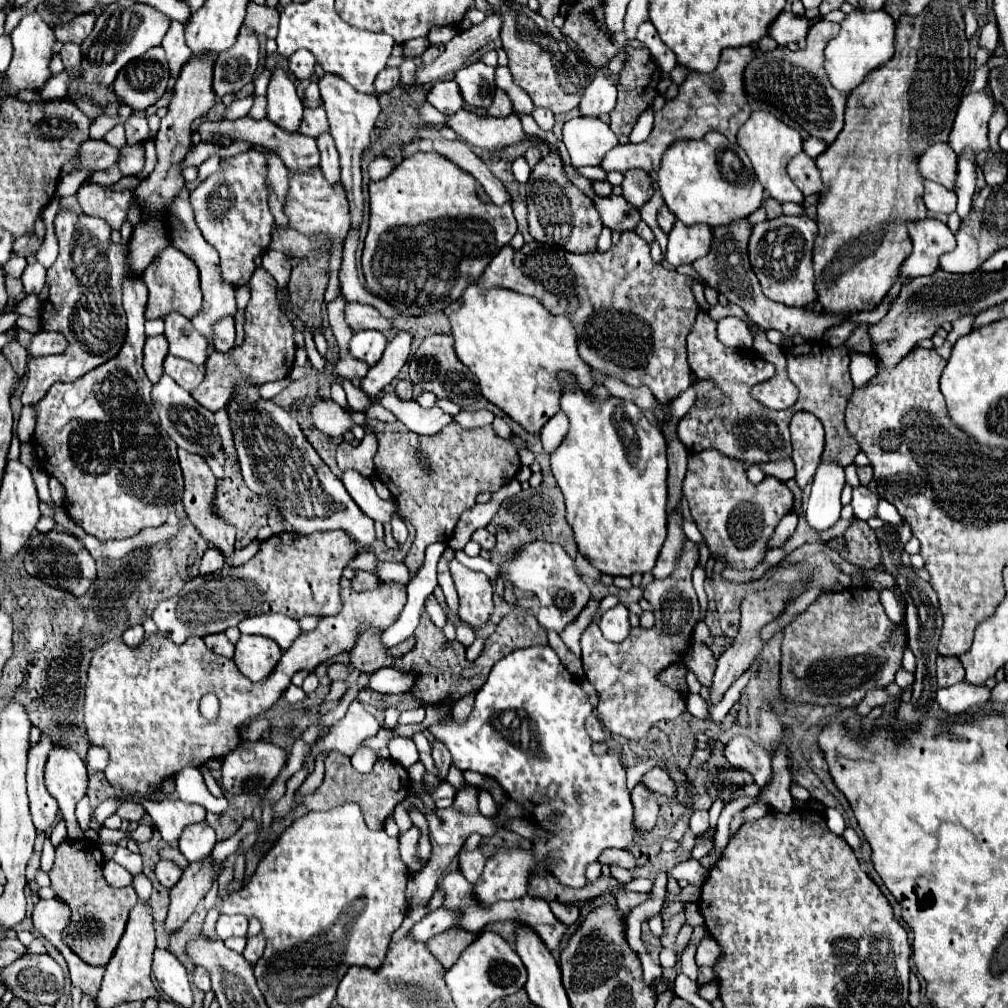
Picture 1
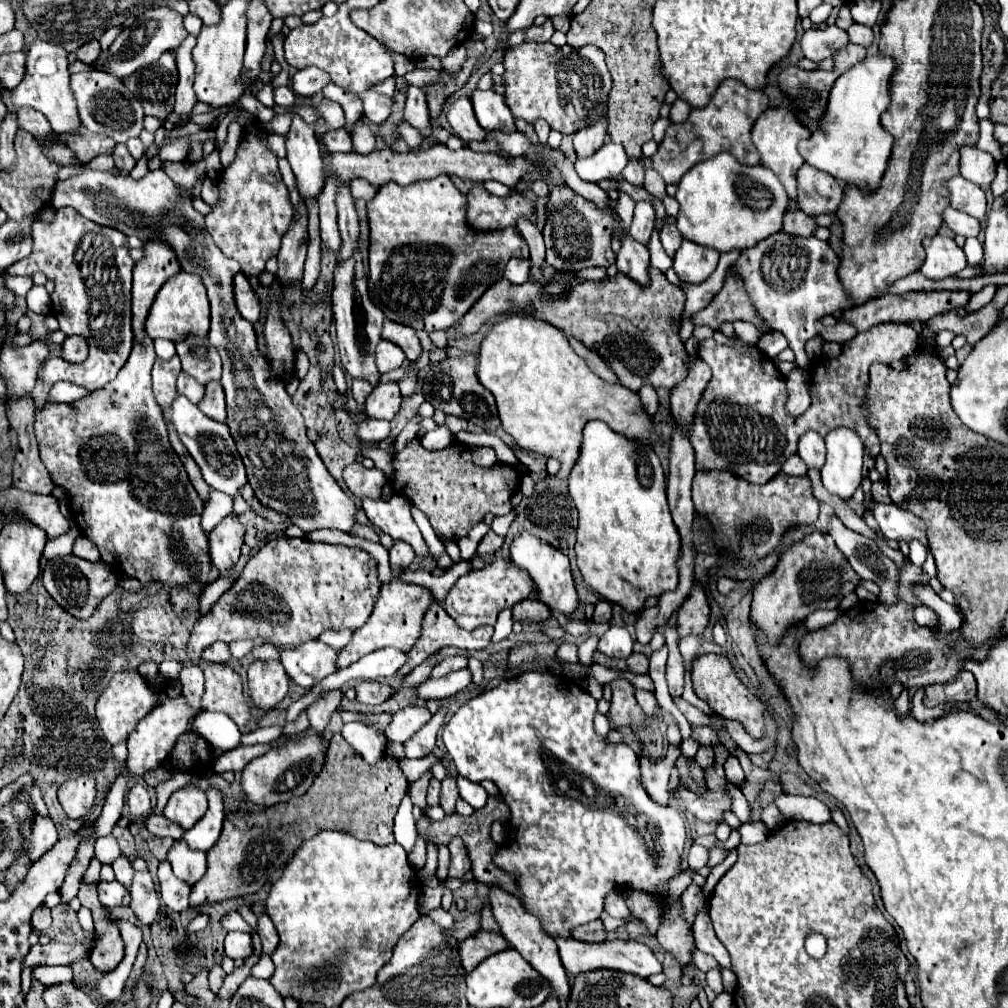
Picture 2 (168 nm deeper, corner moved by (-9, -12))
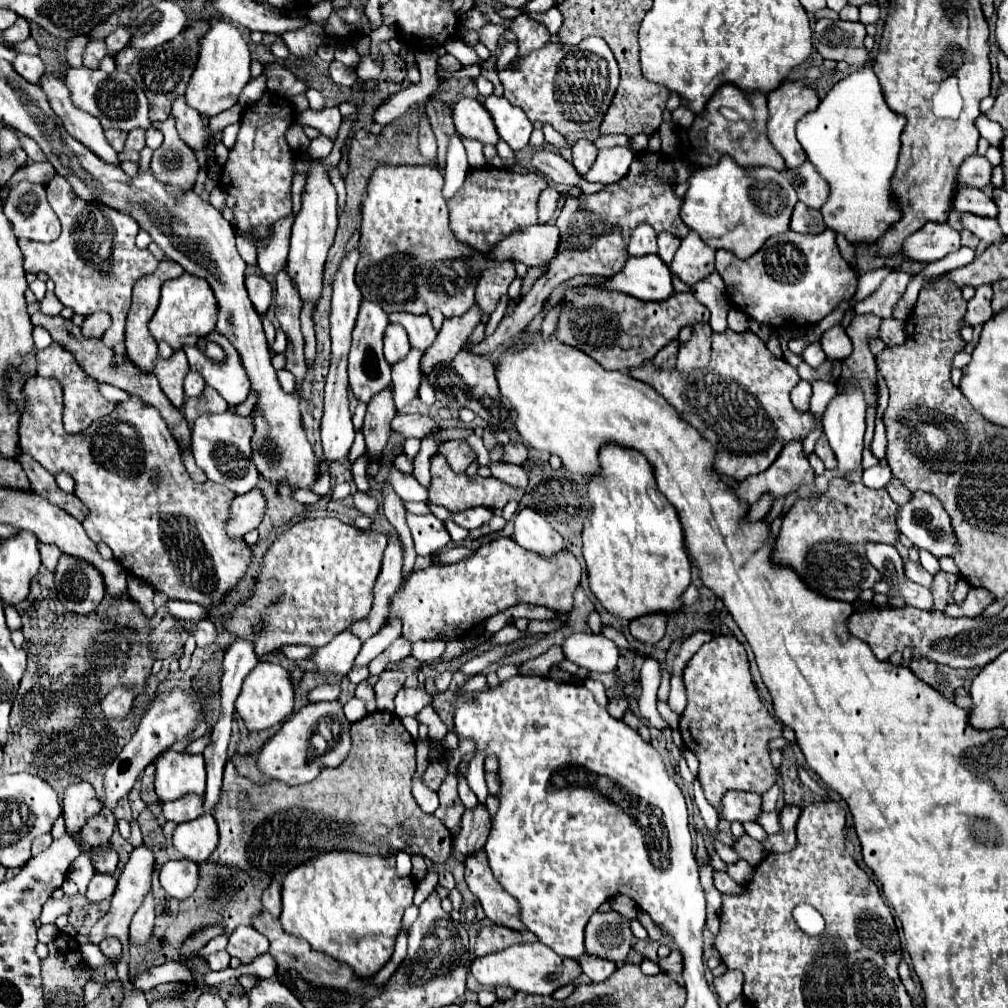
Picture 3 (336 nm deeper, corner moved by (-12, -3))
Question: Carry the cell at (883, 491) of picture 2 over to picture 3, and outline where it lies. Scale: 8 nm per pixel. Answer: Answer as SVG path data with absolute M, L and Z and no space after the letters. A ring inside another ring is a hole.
M891 478L891 482L885 486L885 490L893 498L893 502L897 502L897 504L905 504L909 500L909 496L911 496L911 492L897 478Z

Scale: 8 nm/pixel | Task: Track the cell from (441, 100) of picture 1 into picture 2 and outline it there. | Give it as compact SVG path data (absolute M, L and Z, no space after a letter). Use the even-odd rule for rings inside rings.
M460 97L450 105L448 121L462 141L484 141L486 131L476 123L476 115L468 97Z

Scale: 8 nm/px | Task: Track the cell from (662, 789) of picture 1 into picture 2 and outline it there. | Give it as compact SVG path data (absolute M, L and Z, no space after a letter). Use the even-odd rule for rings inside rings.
M718 764L705 769L708 791L690 793L680 789L680 803L700 821L704 823L722 823L724 813L730 811L730 799L726 793L728 779L724 767Z

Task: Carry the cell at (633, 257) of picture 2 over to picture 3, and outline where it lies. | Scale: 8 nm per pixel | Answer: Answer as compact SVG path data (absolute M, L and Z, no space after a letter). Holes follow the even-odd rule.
M629 256L623 270L599 284L601 290L615 290L637 300L659 302L673 294L671 270L659 256Z

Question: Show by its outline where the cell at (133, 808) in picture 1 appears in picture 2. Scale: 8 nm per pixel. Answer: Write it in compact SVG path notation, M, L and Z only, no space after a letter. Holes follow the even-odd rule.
M154 813L146 819L148 823L148 831L156 837L172 837L172 839L180 839L184 835L182 827L178 823L172 823L168 819L164 819L164 815L160 813Z

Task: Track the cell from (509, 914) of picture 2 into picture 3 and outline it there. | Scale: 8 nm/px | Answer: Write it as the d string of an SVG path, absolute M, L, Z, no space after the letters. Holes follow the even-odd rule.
M483 850L471 858L465 858L465 882L483 904L489 920L513 930L527 930L519 920L519 902L493 878L487 854Z

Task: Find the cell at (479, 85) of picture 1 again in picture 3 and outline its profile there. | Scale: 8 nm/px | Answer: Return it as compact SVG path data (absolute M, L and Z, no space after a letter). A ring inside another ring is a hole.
M487 96L483 106L487 108L487 112L491 114L499 136L513 148L513 150L521 150L529 144L529 136L533 132L533 124L531 120L523 114L521 108L513 106L507 98L503 96Z

